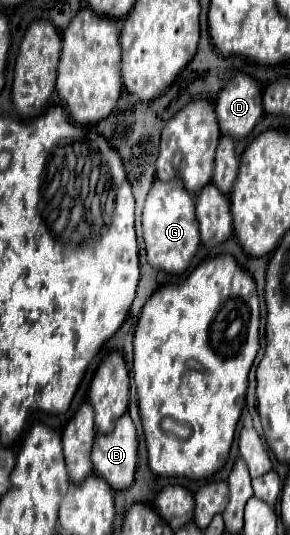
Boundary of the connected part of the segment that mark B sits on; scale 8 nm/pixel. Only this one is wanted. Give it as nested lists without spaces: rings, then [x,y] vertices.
[[[127,413],[119,417],[111,433],[95,437],[91,461],[93,471],[99,473],[113,491],[131,487],[137,469],[137,433]]]

